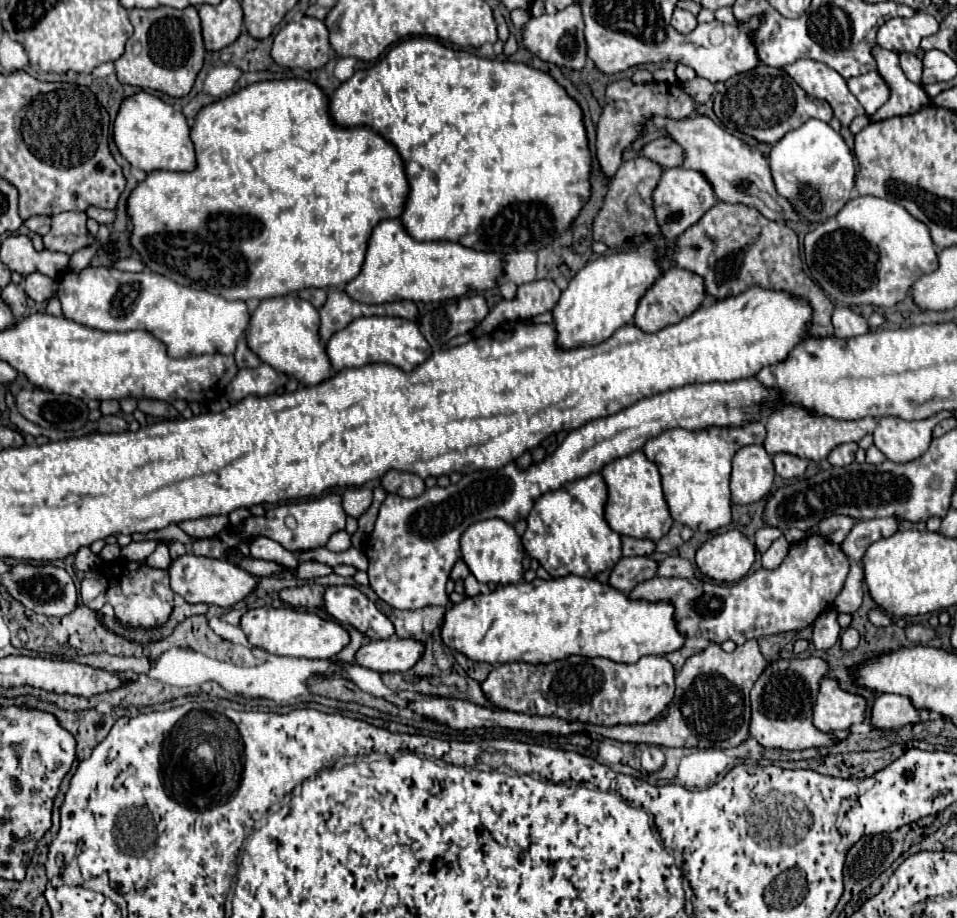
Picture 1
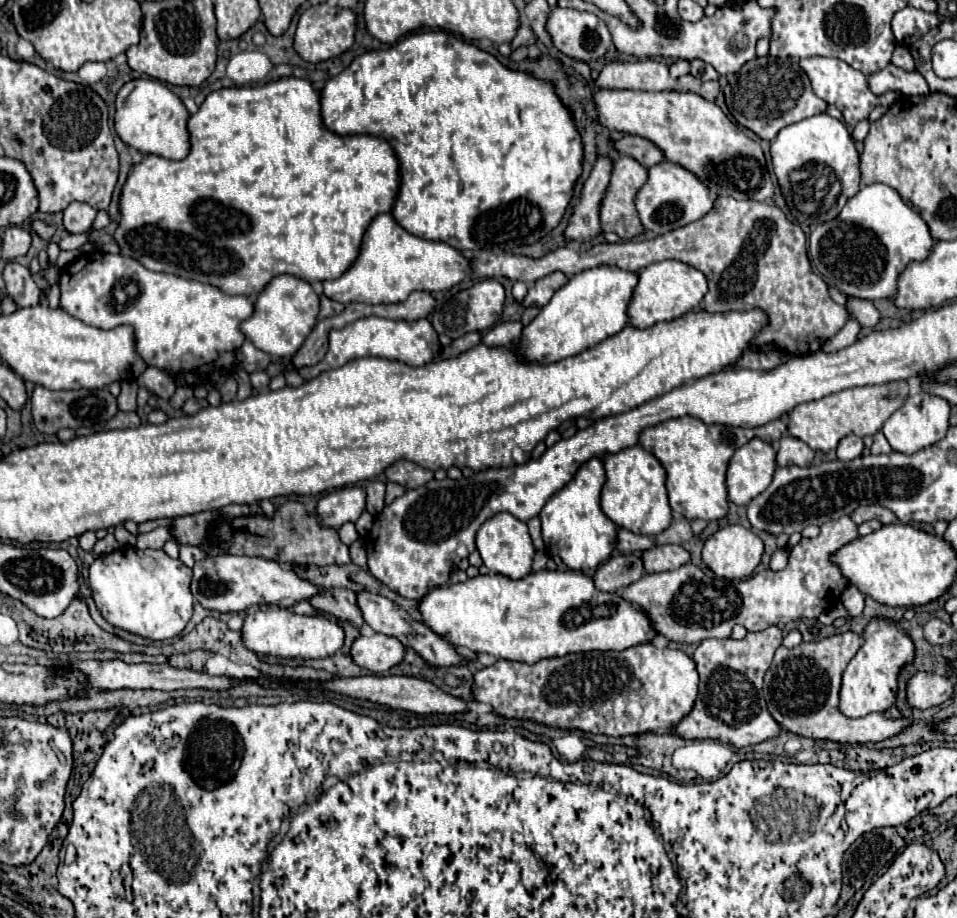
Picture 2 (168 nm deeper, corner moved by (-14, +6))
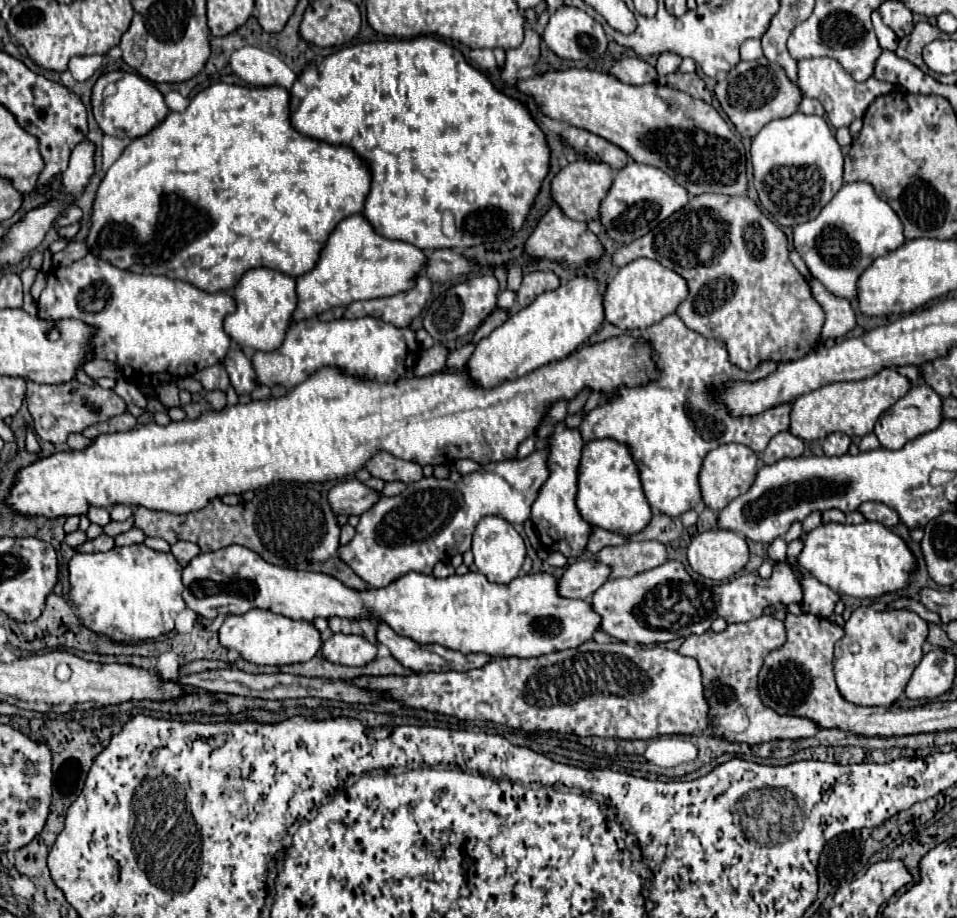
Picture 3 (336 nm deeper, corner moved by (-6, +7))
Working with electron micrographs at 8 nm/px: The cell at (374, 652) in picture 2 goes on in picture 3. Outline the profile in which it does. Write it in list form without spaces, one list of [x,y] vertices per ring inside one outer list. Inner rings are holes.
[[[333,635],[329,641],[323,641],[323,655],[331,663],[363,667],[377,657],[377,645],[361,635]]]

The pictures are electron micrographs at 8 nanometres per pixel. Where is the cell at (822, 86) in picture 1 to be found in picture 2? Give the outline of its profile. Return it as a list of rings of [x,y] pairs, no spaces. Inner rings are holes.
[[[813,56],[813,58],[803,58],[799,62],[799,66],[803,68],[803,72],[809,76],[811,80],[811,88],[813,92],[825,100],[827,104],[833,104],[835,108],[841,110],[843,114],[843,122],[847,126],[855,126],[857,122],[865,120],[869,116],[869,112],[875,108],[875,106],[891,106],[897,98],[895,92],[887,92],[883,96],[875,96],[871,90],[869,90],[869,84],[867,84],[867,78],[851,68],[847,62],[843,60],[837,60],[837,58],[821,58],[821,56]]]

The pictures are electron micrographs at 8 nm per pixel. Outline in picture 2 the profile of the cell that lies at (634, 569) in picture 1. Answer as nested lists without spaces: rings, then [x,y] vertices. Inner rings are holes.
[[[613,554],[607,562],[603,562],[593,578],[595,588],[601,592],[611,592],[611,594],[621,594],[623,588],[633,584],[643,576],[643,562],[637,554]]]

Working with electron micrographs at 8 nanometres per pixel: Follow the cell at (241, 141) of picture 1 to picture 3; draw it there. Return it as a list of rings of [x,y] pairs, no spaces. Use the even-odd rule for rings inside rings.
[[[215,83],[203,91],[199,91],[189,107],[183,113],[169,113],[167,119],[155,127],[149,135],[143,139],[133,139],[123,155],[111,165],[111,169],[105,173],[95,205],[93,205],[93,227],[87,235],[87,245],[93,255],[99,255],[99,259],[109,261],[115,267],[123,267],[127,271],[139,271],[143,275],[167,275],[171,279],[183,279],[203,291],[217,293],[217,291],[231,291],[241,277],[255,267],[267,267],[281,271],[289,277],[299,277],[311,271],[315,263],[321,257],[321,251],[339,221],[343,221],[347,215],[361,213],[365,207],[365,199],[371,191],[371,171],[365,165],[365,161],[345,145],[331,145],[325,141],[311,139],[303,133],[299,133],[291,125],[291,93],[283,87],[245,87],[245,85],[227,85],[227,83]]]

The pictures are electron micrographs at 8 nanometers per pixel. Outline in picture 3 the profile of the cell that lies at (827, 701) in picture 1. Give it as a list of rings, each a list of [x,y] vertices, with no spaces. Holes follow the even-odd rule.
[[[859,607],[853,611],[849,621],[845,623],[845,637],[835,645],[835,679],[837,679],[837,689],[853,705],[861,707],[887,707],[895,703],[895,699],[903,693],[911,671],[923,657],[923,643],[927,639],[927,623],[913,611],[907,609],[891,609],[891,611],[875,611],[871,607]],[[857,643],[859,651],[851,651],[851,645]]]

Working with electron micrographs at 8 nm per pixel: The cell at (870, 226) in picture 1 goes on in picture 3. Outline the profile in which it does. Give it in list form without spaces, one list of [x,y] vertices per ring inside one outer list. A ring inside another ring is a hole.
[[[845,183],[835,199],[807,223],[793,229],[793,245],[807,263],[811,275],[819,279],[827,291],[853,301],[857,297],[857,281],[861,273],[877,259],[905,243],[903,223],[895,211],[879,199],[871,183]]]

